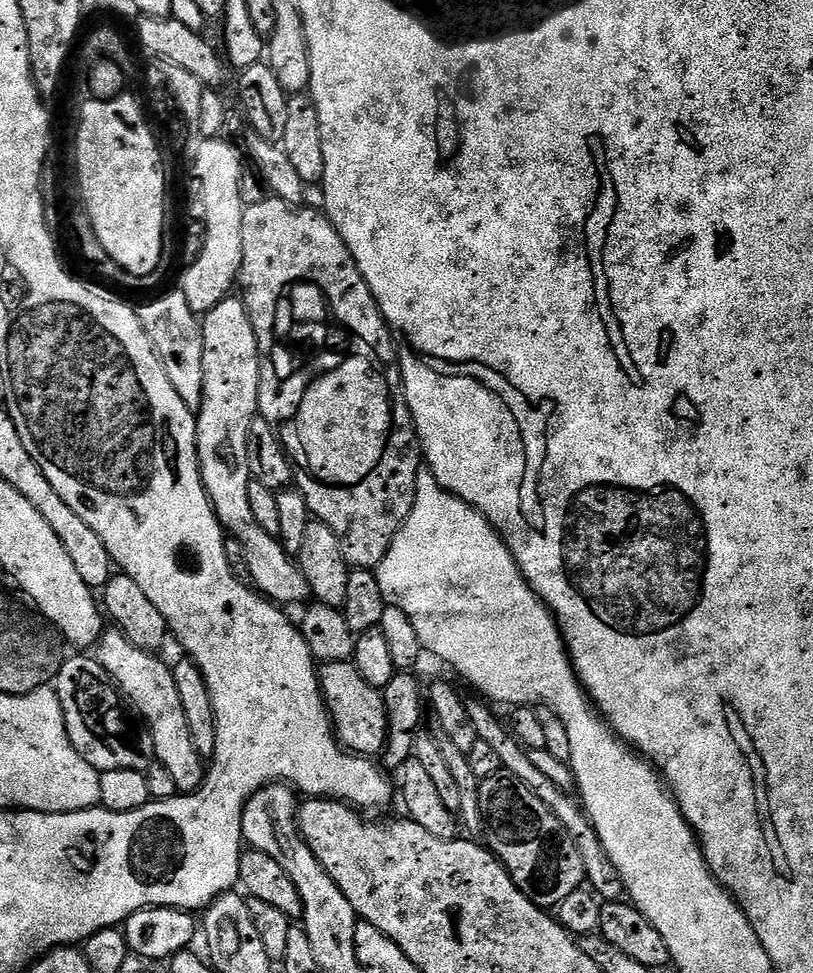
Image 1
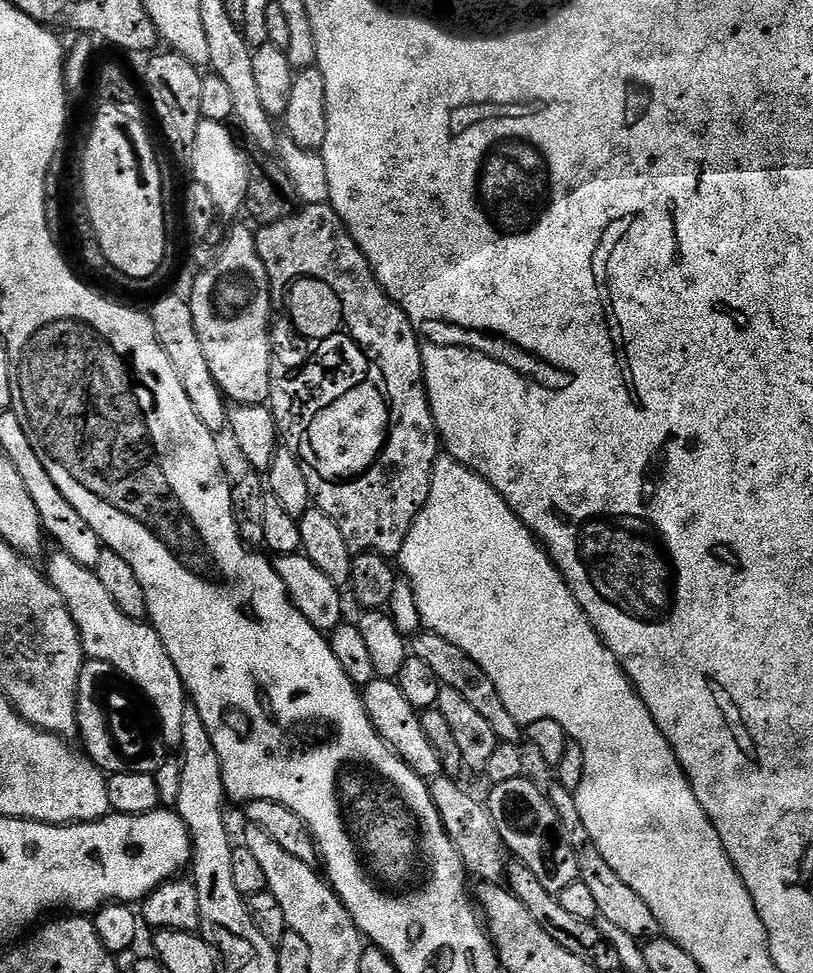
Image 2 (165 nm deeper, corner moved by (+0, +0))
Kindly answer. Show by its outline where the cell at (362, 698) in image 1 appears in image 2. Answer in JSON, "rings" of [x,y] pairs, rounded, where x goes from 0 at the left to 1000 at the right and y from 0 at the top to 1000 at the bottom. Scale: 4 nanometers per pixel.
{"rings":[[[460,698],[446,704],[445,714],[450,734],[460,750],[494,778],[504,791],[509,791],[520,802],[528,804],[547,792],[546,785],[541,782],[544,773],[536,770],[525,757],[517,741],[518,733],[504,721],[499,721],[499,713],[494,713],[486,699]]]}

